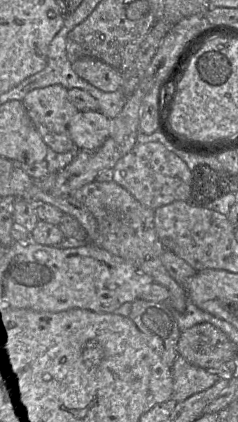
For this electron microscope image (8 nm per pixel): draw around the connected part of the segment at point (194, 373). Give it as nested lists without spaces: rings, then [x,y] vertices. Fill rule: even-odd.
[[[180,355],[172,365],[172,377],[173,395],[171,399],[177,402],[208,389],[219,379],[213,370],[195,366]]]

